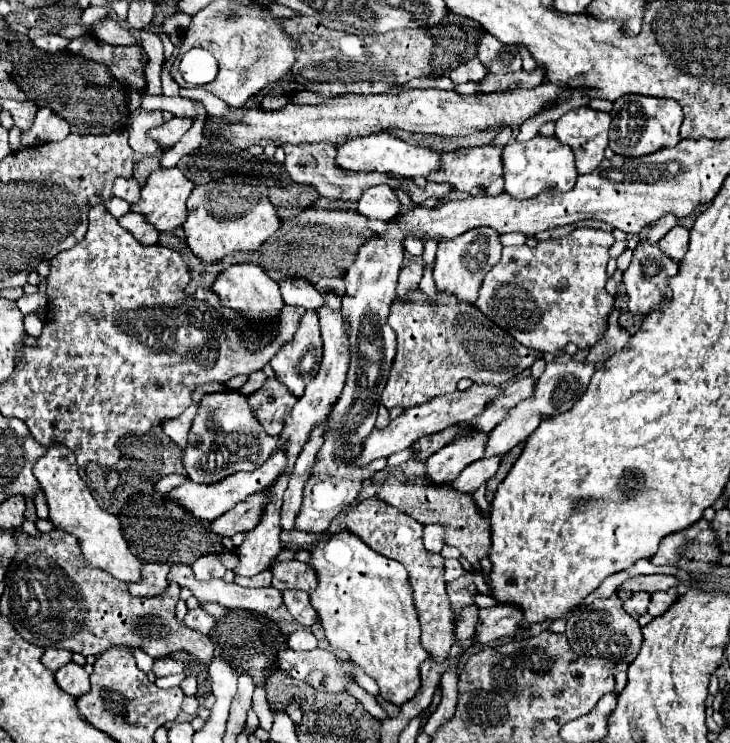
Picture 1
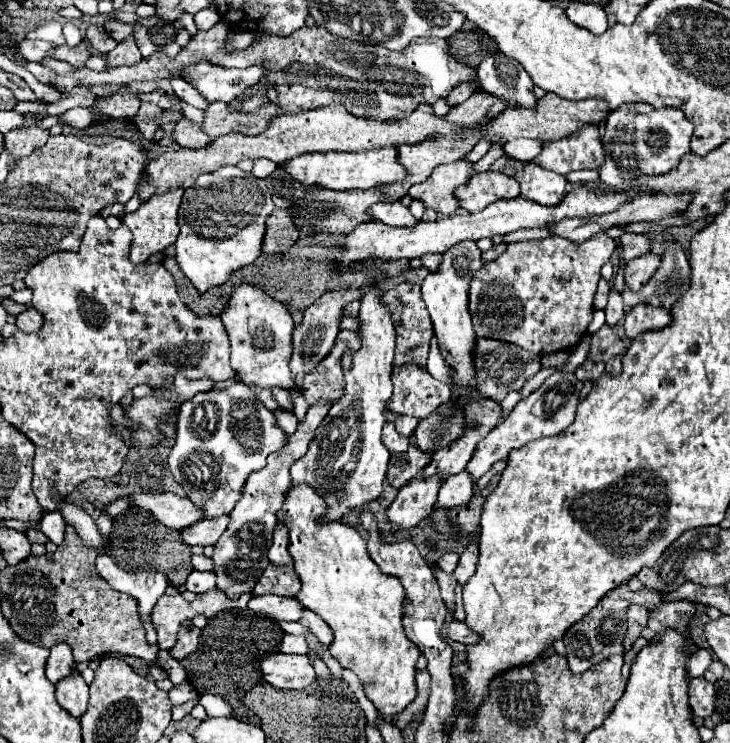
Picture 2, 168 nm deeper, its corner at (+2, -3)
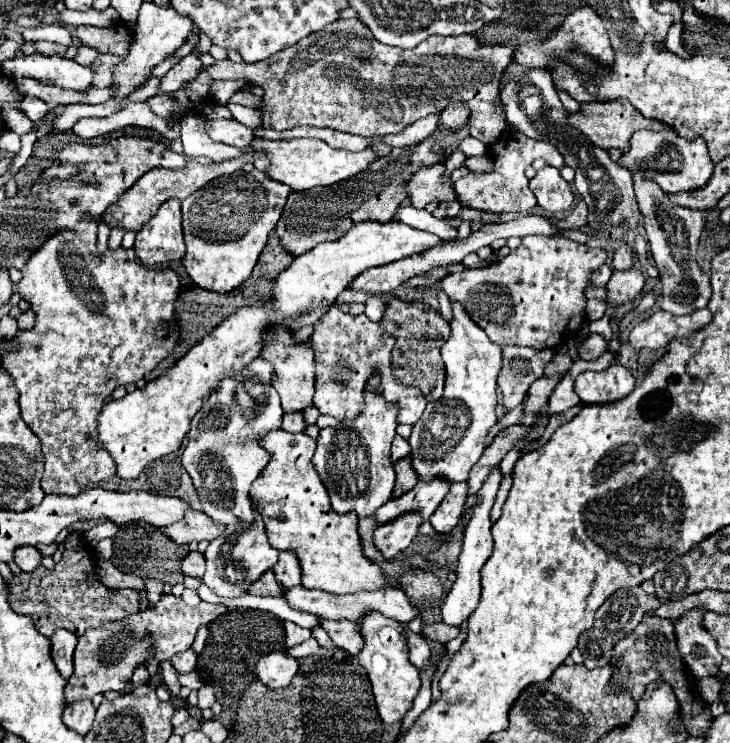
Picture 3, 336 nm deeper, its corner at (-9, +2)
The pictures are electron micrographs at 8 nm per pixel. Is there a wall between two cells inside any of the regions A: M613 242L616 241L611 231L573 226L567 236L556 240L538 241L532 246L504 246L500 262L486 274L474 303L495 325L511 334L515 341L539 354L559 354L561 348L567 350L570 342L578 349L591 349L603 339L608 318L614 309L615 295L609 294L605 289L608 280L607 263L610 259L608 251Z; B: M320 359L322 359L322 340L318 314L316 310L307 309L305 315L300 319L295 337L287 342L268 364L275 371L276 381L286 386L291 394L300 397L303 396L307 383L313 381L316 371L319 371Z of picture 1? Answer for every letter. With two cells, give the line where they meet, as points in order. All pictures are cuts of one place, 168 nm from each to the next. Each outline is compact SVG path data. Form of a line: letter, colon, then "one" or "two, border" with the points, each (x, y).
A: one
B: one

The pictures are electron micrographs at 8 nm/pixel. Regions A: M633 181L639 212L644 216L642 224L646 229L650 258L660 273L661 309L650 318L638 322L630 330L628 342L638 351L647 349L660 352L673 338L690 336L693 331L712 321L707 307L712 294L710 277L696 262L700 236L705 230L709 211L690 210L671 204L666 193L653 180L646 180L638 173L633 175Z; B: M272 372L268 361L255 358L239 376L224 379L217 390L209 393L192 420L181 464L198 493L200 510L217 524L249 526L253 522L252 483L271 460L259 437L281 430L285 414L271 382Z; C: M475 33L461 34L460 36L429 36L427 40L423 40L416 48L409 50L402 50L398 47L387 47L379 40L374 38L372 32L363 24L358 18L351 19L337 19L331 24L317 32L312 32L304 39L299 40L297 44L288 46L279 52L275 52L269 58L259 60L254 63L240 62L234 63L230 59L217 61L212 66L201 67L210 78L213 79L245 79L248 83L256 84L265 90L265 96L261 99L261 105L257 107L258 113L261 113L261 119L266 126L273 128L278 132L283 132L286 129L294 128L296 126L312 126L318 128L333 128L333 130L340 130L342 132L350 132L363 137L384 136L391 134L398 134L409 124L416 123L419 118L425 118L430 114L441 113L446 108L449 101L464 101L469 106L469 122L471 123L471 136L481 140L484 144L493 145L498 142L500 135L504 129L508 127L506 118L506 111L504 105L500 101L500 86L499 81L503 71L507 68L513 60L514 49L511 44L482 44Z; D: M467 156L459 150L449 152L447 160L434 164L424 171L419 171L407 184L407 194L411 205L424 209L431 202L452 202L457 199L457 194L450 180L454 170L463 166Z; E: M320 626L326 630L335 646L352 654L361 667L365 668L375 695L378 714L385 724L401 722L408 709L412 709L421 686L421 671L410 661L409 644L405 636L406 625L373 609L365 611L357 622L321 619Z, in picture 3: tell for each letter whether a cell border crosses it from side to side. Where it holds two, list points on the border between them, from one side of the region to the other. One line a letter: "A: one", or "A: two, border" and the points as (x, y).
A: two, border (707, 307), (703, 307), (691, 315), (673, 314), (660, 309)
B: one
C: one
D: two, border (443, 162), (445, 170), (441, 178), (444, 181), (449, 180)
E: two, border (357, 622), (356, 626), (362, 643), (357, 654), (354, 656)

